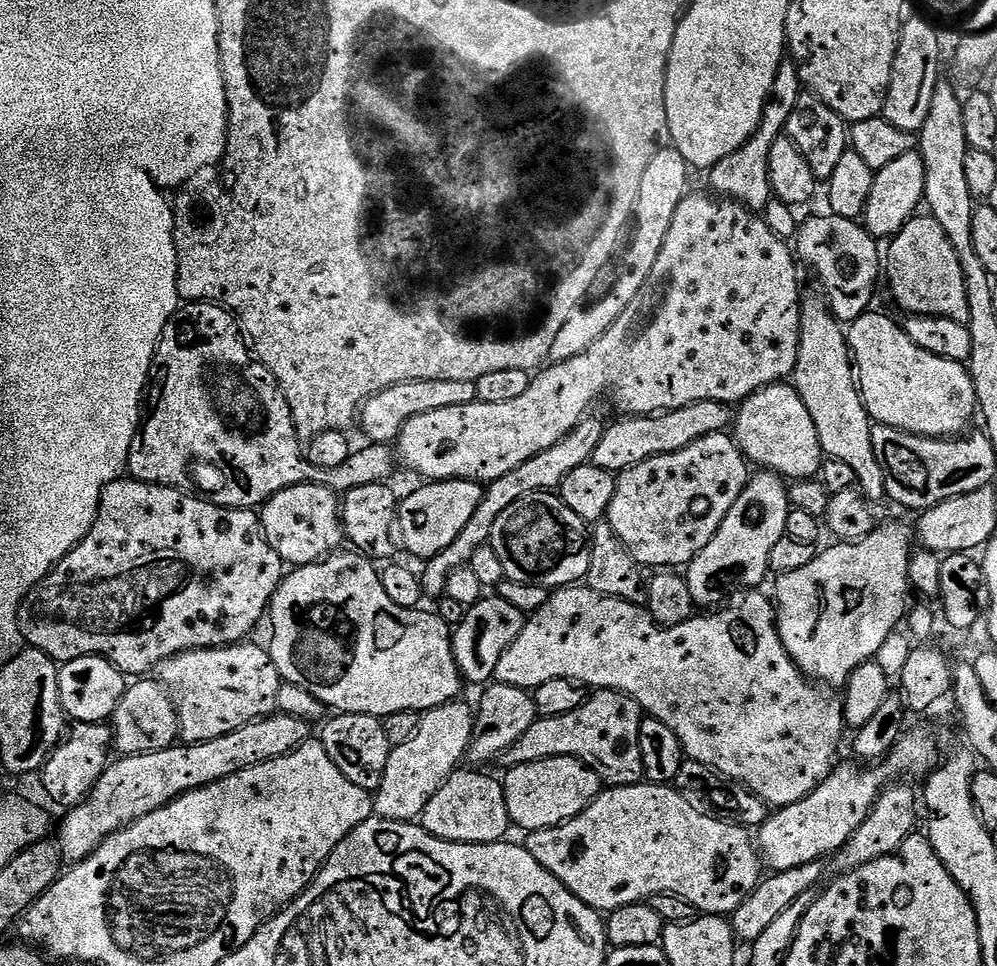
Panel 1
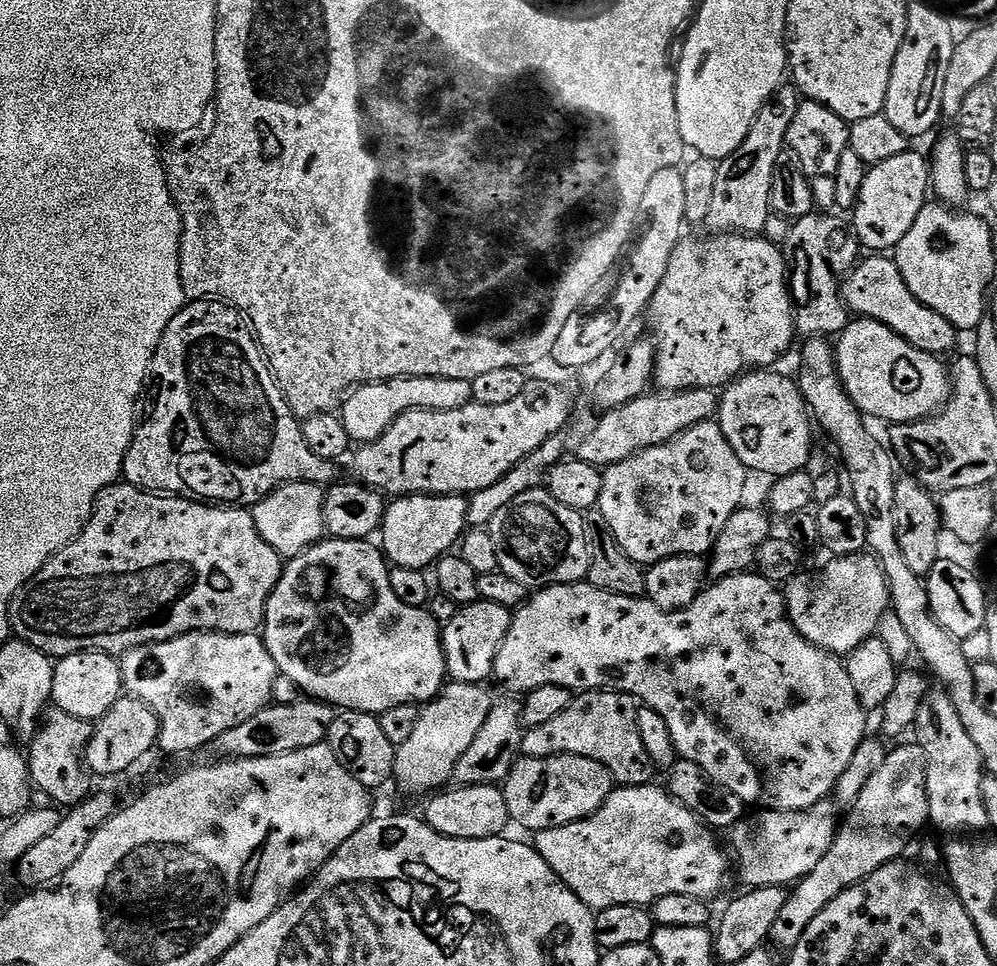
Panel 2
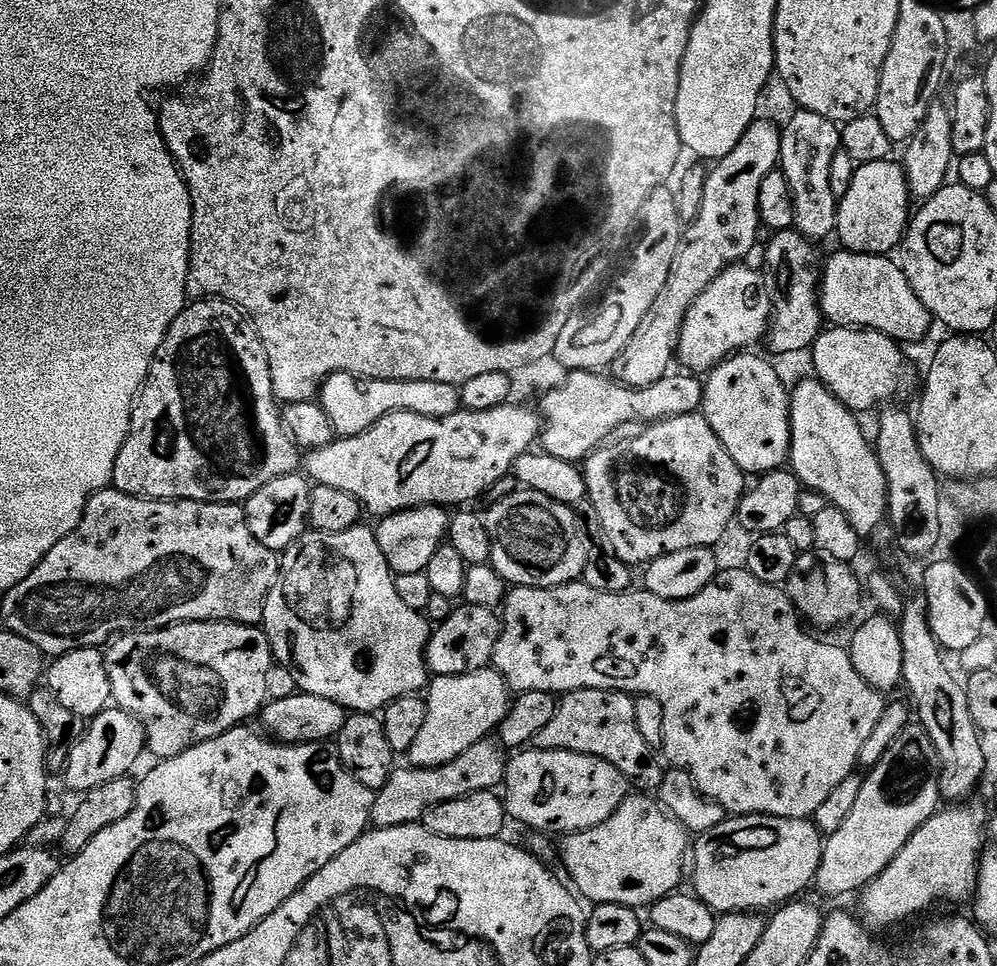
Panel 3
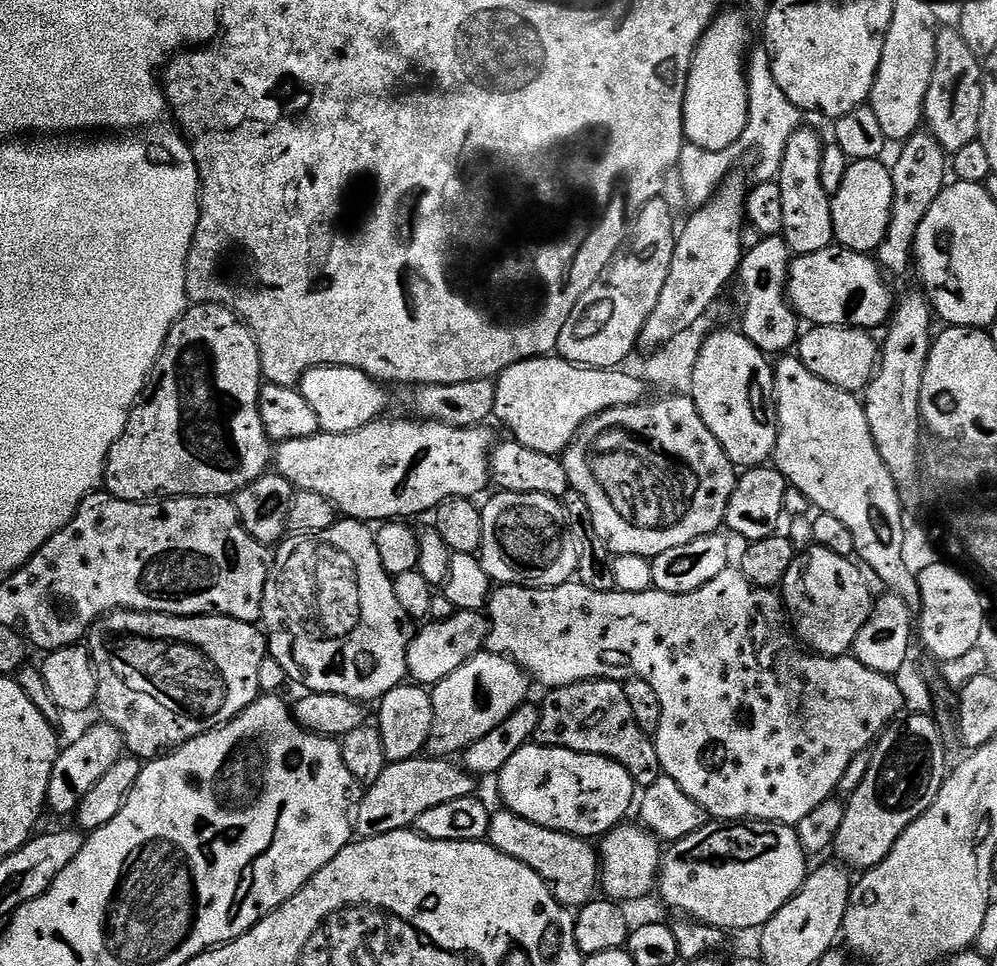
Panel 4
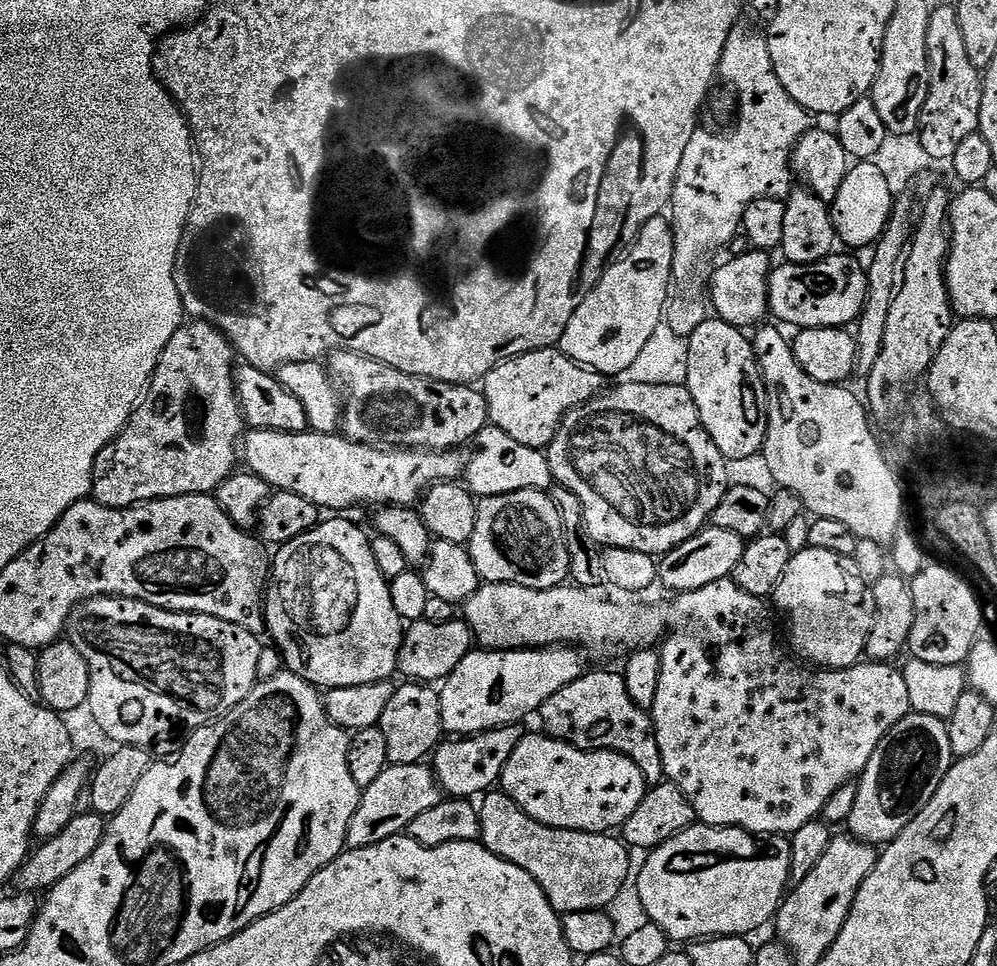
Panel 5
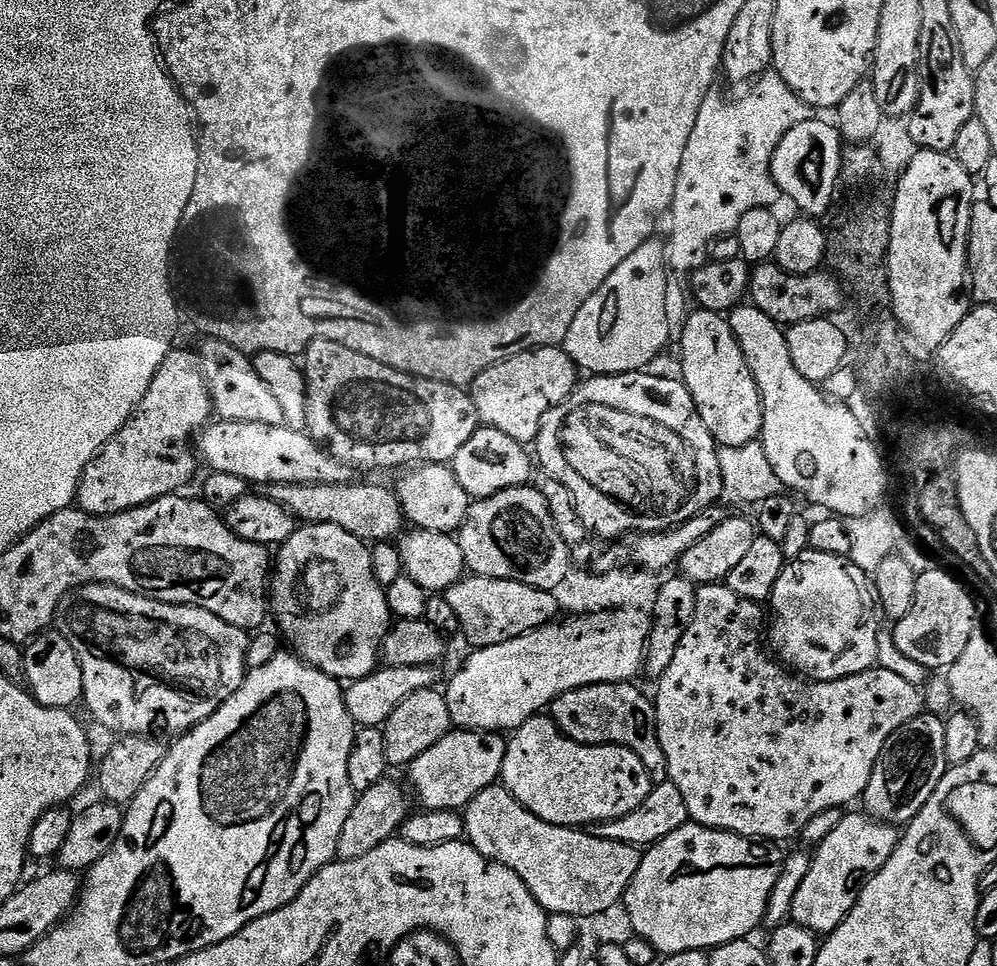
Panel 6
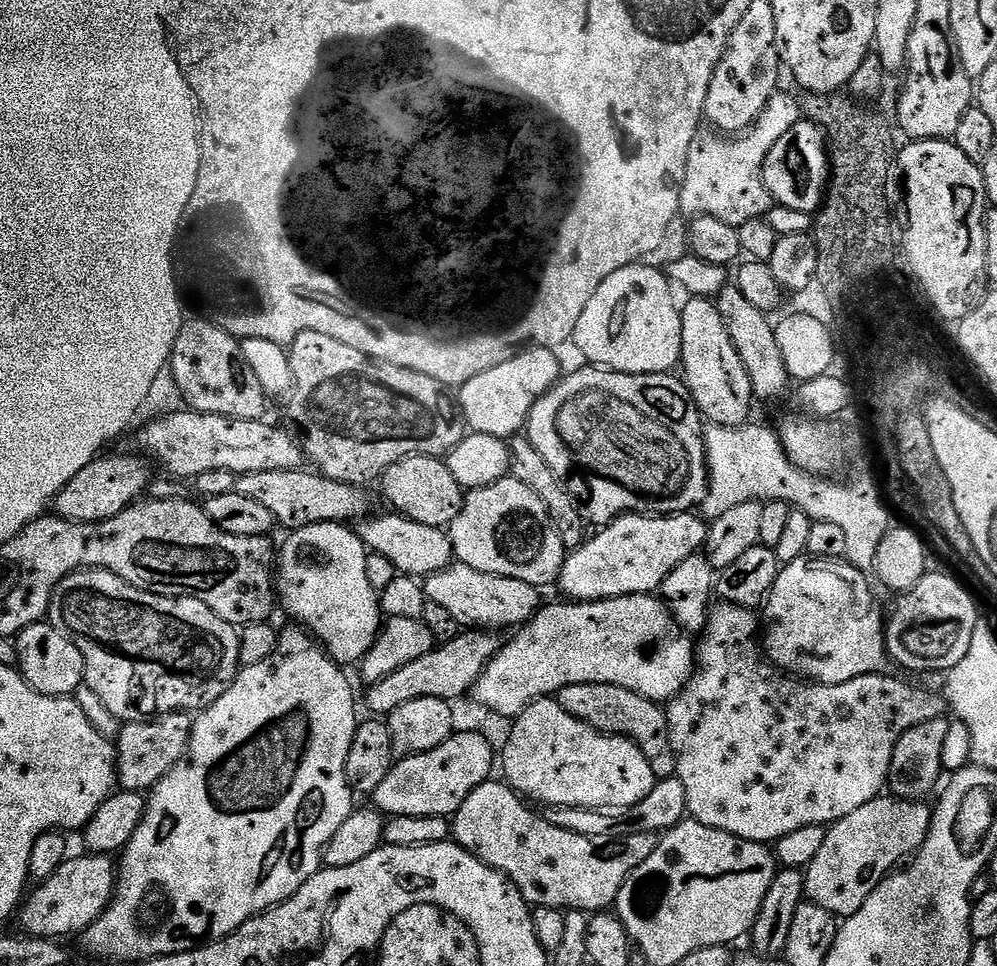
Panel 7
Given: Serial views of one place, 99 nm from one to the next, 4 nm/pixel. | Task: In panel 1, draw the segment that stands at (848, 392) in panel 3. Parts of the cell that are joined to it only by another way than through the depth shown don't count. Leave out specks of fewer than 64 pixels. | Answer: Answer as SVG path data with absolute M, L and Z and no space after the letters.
M876 311L865 312L862 318L846 328L848 345L858 373L861 398L871 419L877 424L885 424L915 436L956 438L967 433L973 427L972 419L978 416L974 382L967 367L946 358L938 358L938 354L930 354L930 350L922 350L922 346L914 346L899 323L895 324L890 317Z

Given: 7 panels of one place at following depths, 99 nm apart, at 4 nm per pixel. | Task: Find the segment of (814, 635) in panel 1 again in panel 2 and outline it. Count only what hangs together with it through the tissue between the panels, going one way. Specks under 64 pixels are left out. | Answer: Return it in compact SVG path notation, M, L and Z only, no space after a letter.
M868 554L858 556L835 557L824 570L814 578L795 577L785 587L785 604L788 607L788 617L792 624L814 646L824 648L833 654L847 654L859 644L873 639L883 616L890 611L890 592L879 561Z

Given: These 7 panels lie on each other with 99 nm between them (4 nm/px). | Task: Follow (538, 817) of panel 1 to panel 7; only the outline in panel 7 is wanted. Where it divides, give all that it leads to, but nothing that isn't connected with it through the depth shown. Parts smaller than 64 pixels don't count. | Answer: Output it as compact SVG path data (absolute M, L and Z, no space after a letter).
M555 698L535 700L526 711L511 721L508 741L504 744L504 776L509 788L525 801L537 800L554 808L595 808L597 810L623 810L642 802L654 790L657 778L650 762L634 742L621 736L603 736L588 724L574 719L562 710Z

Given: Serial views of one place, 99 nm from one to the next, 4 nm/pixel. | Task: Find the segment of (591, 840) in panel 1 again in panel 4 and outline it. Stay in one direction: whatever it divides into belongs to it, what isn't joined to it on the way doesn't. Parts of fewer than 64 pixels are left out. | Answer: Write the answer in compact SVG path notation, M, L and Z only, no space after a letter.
M625 822L612 829L598 844L600 888L607 899L617 902L640 900L655 889L660 875L662 844L647 828L636 822Z

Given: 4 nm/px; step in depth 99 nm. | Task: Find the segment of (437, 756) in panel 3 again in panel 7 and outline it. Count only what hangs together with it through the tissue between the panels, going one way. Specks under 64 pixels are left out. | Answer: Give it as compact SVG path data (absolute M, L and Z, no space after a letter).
M637 594L634 596L615 596L609 600L590 600L587 602L563 602L564 604L548 604L545 603L540 611L523 625L515 633L516 636L508 645L501 647L496 653L496 657L489 662L485 670L477 678L476 684L473 685L470 696L477 700L484 708L489 708L492 712L497 712L500 716L508 716L507 718L515 718L520 713L526 711L535 700L555 697L556 693L561 692L566 686L578 686L579 684L609 684L610 686L622 686L626 690L630 690L634 694L638 694L647 700L655 700L657 702L667 702L674 699L677 693L684 688L688 682L688 677L692 672L694 662L694 644L692 644L687 635L681 632L672 623L672 613L668 611L667 605L662 599L652 594Z

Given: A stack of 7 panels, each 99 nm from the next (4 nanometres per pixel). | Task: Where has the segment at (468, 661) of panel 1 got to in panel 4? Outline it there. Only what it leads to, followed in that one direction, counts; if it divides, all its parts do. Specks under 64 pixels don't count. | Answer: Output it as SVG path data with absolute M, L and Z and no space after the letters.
M456 611L448 620L428 622L424 629L417 631L408 647L408 674L421 686L435 686L454 670L458 670L467 660L479 656L488 636L487 619L480 612Z

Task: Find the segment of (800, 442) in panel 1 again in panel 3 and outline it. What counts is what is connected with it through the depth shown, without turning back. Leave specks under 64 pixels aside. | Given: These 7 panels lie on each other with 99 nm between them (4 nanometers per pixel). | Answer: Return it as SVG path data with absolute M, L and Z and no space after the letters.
M745 350L735 356L728 357L727 360L722 361L717 368L713 368L711 372L707 373L704 380L704 407L702 409L702 415L708 419L710 426L714 430L714 434L718 434L718 438L722 442L722 446L726 446L726 450L730 454L730 458L734 458L736 463L742 471L746 474L763 474L765 472L775 472L783 469L785 465L789 463L790 453L792 451L792 402L790 399L789 385L784 385L782 377L776 373L776 368L771 364L771 359L763 360L760 356L752 356L751 351Z

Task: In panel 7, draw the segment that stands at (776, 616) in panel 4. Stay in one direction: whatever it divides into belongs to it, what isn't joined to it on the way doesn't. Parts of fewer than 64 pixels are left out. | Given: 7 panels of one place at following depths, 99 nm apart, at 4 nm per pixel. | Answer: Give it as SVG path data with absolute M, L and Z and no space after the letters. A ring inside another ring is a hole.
M453 562L423 581L427 603L443 606L468 630L519 629L528 623L542 607L541 589L498 574L482 574L470 566ZM723 602L717 603L708 613L708 624L703 628L700 638L700 644L698 640L698 647L694 652L694 671L688 677L684 688L666 704L668 741L672 747L672 753L676 756L675 779L680 780L686 790L687 815L691 819L697 820L702 826L729 832L731 836L737 836L743 840L771 845L786 834L794 834L794 830L802 830L802 826L831 826L836 821L846 818L846 814L854 814L858 806L866 806L866 802L877 799L885 791L890 758L898 738L906 734L906 730L922 722L941 719L946 712L946 704L941 697L939 700L936 696L927 696L926 693L919 692L918 689L911 688L910 685L888 676L889 674L875 672L841 684L817 684L801 682L777 670L762 655L762 648L758 643L758 616L750 608Z

